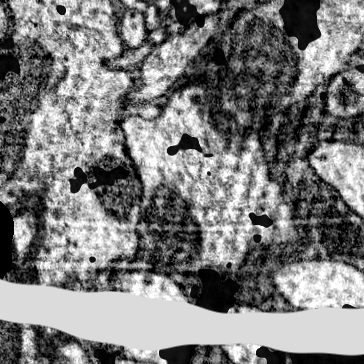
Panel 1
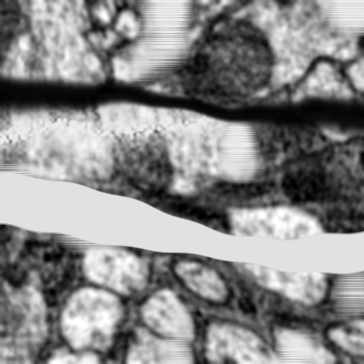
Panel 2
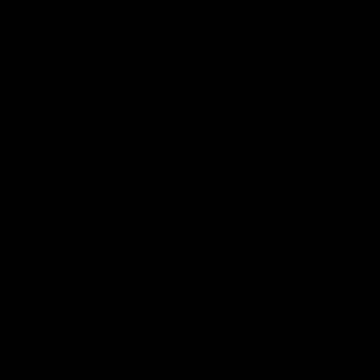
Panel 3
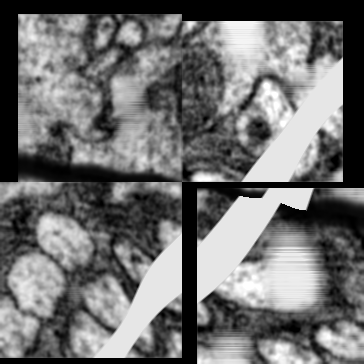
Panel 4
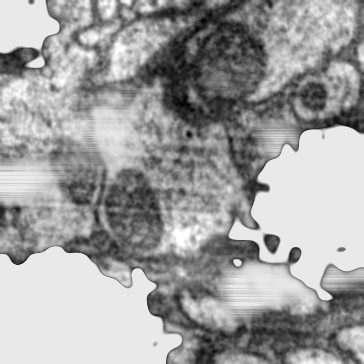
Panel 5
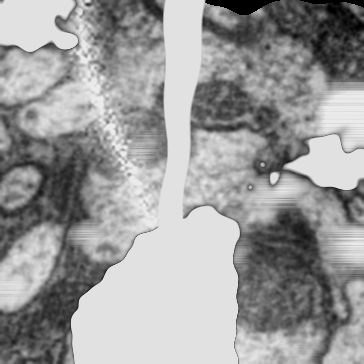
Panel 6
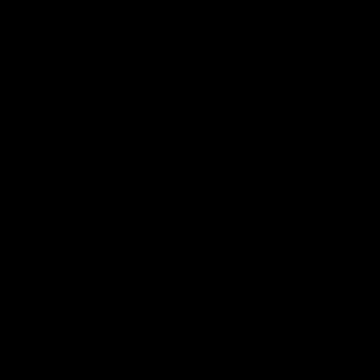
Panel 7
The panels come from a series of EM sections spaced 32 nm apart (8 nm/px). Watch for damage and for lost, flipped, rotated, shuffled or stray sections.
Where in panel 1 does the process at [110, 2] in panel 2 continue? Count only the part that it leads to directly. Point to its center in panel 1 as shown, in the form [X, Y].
[133, 25]

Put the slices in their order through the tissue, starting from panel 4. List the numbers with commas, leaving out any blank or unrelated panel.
4, 2, 6, 1, 5

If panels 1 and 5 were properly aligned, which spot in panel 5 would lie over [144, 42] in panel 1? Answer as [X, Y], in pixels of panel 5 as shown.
[118, 13]

